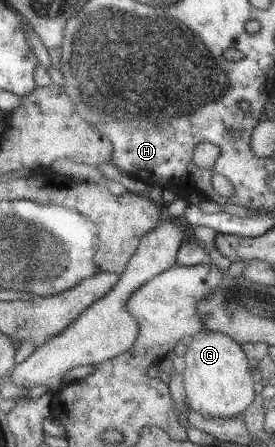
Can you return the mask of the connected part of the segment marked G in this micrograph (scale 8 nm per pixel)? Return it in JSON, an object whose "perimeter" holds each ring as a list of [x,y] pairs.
{"perimeter":[[[221,333],[197,334],[185,341],[185,369],[181,379],[185,402],[190,410],[201,417],[233,417],[241,414],[258,390],[248,371],[247,357],[241,345]]]}

